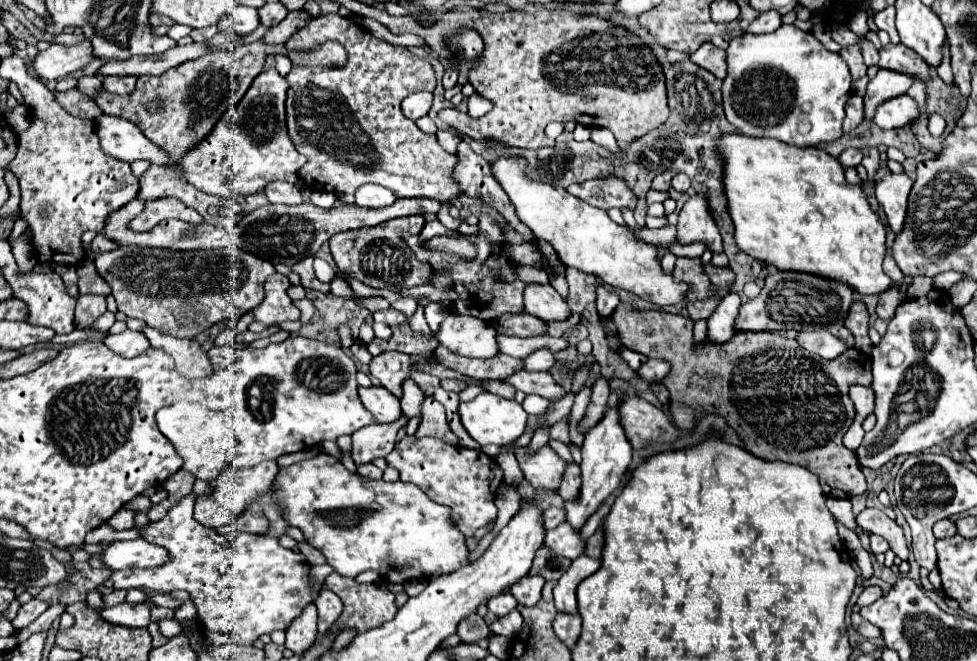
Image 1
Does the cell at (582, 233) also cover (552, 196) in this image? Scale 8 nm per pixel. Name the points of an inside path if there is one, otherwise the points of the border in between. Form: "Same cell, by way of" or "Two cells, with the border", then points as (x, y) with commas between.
Same cell, by way of (567, 214)

